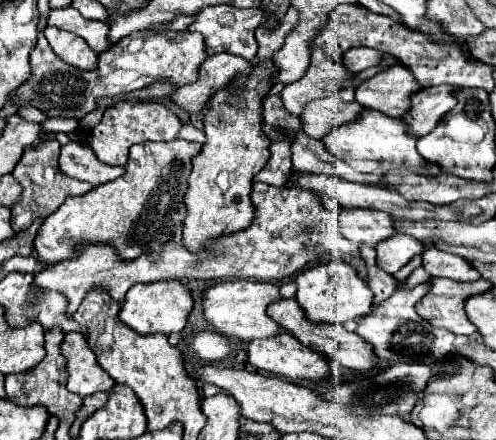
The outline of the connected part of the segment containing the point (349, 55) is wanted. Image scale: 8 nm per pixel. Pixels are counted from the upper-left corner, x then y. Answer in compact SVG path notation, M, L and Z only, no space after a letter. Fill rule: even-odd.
M357 47L357 49L349 49L343 55L343 63L345 69L349 69L351 73L359 73L363 69L369 67L377 67L383 61L383 53L377 49L369 49L369 47Z

